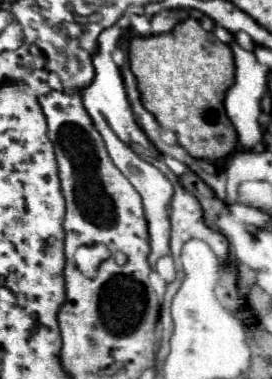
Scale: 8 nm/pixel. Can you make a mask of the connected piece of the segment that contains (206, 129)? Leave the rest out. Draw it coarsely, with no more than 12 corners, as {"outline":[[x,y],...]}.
{"outline":[[197,19],[135,37],[143,107],[191,157],[237,145],[229,45]]}

